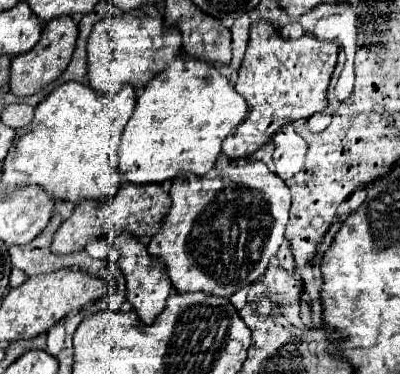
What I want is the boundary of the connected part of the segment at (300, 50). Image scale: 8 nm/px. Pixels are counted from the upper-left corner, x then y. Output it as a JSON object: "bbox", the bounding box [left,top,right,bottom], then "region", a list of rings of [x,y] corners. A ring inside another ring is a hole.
{"bbox":[222,21,338,159],"region":[[[256,21],[250,27],[248,49],[242,59],[236,89],[248,103],[248,115],[234,127],[234,133],[222,141],[222,151],[230,159],[248,157],[278,131],[280,125],[300,117],[312,117],[326,107],[326,89],[338,57],[334,41],[322,41],[310,33],[300,39],[282,37],[268,21]]]}

